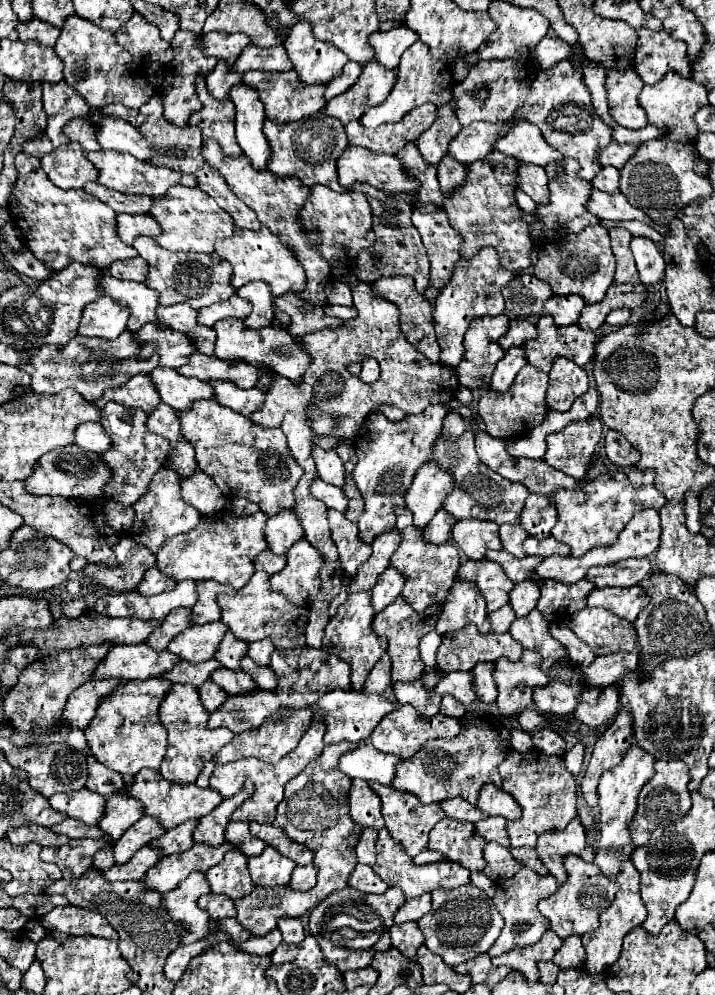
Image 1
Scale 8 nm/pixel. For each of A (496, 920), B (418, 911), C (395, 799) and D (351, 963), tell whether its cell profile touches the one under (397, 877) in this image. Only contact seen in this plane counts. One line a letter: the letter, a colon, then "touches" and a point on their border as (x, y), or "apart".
A: touches (450, 888)
B: touches (418, 895)
C: touches (397, 843)
D: touches (400, 890)

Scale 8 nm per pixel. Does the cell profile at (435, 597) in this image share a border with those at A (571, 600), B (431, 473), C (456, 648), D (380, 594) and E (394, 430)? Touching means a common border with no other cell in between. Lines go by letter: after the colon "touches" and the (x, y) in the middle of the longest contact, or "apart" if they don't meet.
A: apart
B: touches (412, 518)
C: apart
D: touches (402, 574)
E: touches (394, 515)

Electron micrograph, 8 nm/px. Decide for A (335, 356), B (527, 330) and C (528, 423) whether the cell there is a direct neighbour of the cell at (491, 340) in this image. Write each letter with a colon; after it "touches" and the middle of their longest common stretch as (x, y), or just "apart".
A: touches (457, 377)
B: touches (503, 335)
C: touches (484, 393)

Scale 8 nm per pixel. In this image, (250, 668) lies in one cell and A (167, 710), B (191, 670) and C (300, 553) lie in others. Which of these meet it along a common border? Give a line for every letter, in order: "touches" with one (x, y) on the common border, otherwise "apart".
A: apart
B: apart
C: apart

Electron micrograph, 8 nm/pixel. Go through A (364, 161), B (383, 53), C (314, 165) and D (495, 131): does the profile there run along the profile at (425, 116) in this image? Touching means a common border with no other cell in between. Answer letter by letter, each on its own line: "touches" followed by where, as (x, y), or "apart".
A: touches (371, 150)
B: apart
C: touches (346, 135)
D: apart

